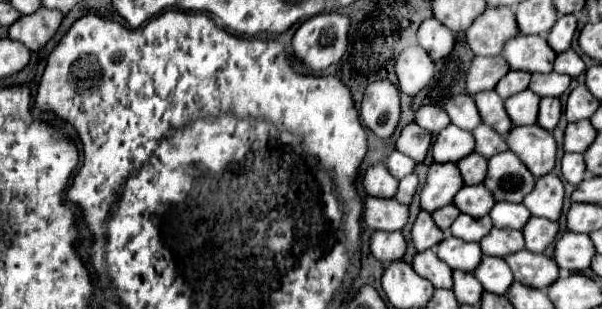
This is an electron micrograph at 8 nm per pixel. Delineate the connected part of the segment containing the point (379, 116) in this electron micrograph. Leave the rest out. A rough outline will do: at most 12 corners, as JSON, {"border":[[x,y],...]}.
{"border":[[383,79],[367,85],[361,121],[387,139],[399,123],[399,91]]}

